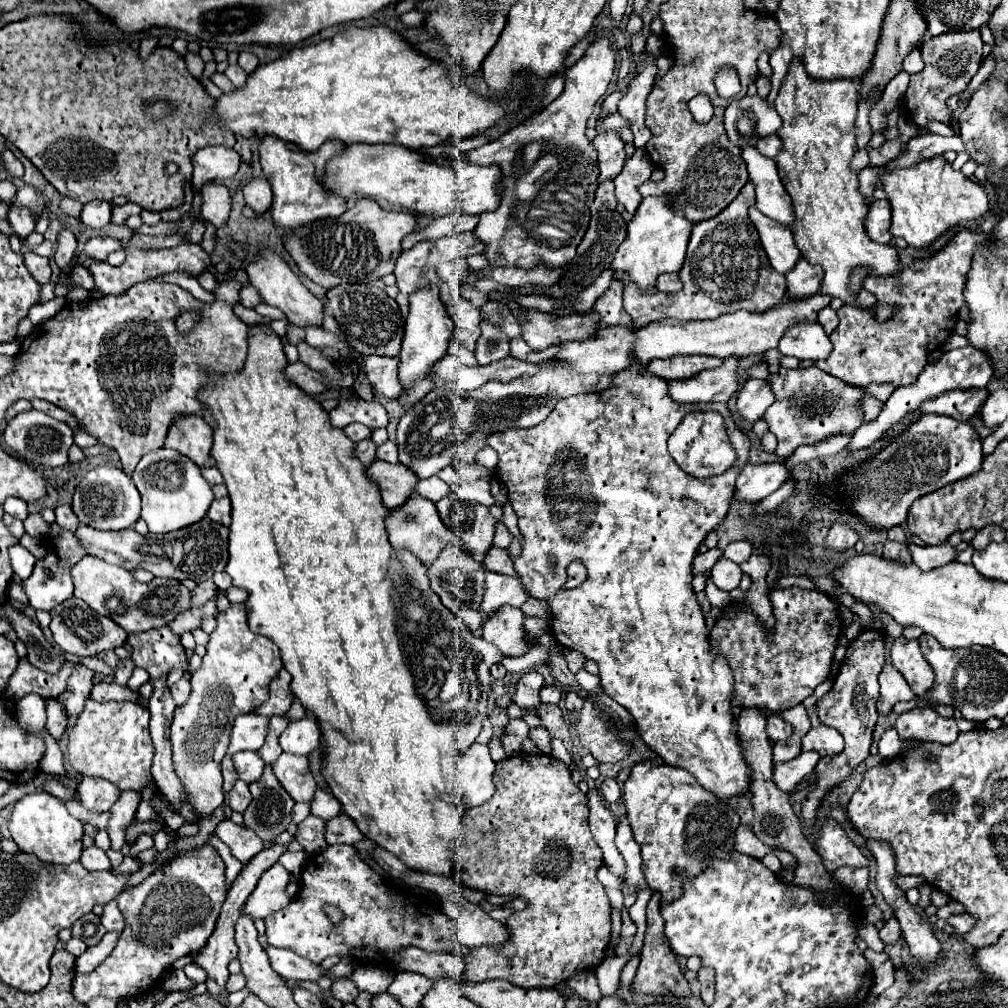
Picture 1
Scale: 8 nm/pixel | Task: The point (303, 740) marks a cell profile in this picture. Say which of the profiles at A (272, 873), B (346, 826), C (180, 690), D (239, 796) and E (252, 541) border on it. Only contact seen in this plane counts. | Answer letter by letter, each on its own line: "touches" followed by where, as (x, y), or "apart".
A: apart
B: apart
C: apart
D: apart
E: touches (318, 724)

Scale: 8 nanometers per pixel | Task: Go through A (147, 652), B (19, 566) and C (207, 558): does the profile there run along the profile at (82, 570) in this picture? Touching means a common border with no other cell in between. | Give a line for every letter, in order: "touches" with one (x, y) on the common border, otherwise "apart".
A: touches (148, 630)
B: apart
C: touches (109, 562)

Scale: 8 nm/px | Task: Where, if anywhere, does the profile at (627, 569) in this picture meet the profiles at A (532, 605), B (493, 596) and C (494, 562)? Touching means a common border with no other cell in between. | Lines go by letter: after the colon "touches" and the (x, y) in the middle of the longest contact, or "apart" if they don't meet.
A: touches (541, 598)
B: touches (523, 588)
C: touches (516, 570)

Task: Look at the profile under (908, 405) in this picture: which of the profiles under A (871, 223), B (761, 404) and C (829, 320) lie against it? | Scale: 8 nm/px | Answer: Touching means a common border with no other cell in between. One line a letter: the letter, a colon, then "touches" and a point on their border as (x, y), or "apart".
A: apart
B: apart
C: apart

